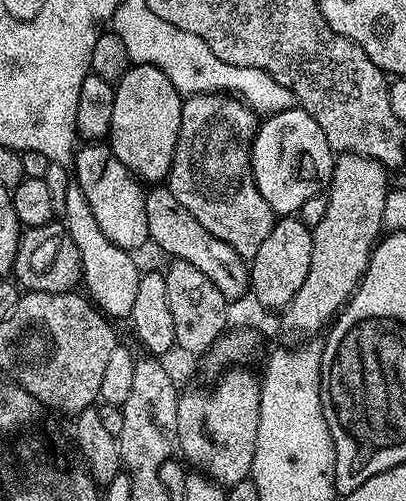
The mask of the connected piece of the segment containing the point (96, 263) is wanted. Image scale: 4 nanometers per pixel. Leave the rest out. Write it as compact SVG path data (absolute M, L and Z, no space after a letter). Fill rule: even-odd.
M70 177L67 181L66 189L66 209L62 213L64 218L64 228L75 241L80 252L80 260L83 263L84 274L82 281L91 302L107 317L129 318L133 311L135 296L138 294L138 281L142 274L133 258L135 256L120 246L114 245L112 241L98 226L98 221L94 218L94 213L90 210L89 202L86 201L85 194L82 193L81 186L75 177Z

